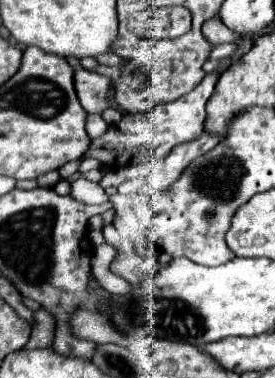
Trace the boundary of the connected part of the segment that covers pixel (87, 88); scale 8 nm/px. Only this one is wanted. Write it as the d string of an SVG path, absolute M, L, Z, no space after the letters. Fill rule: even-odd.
M76 70L74 84L78 92L78 100L88 114L102 114L109 107L108 98L112 92L110 78L90 72L90 70Z

